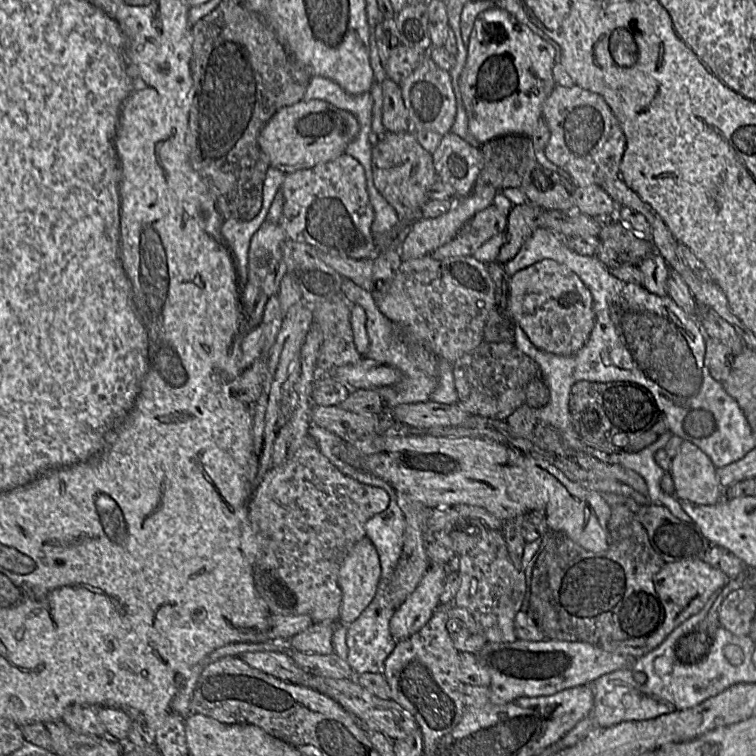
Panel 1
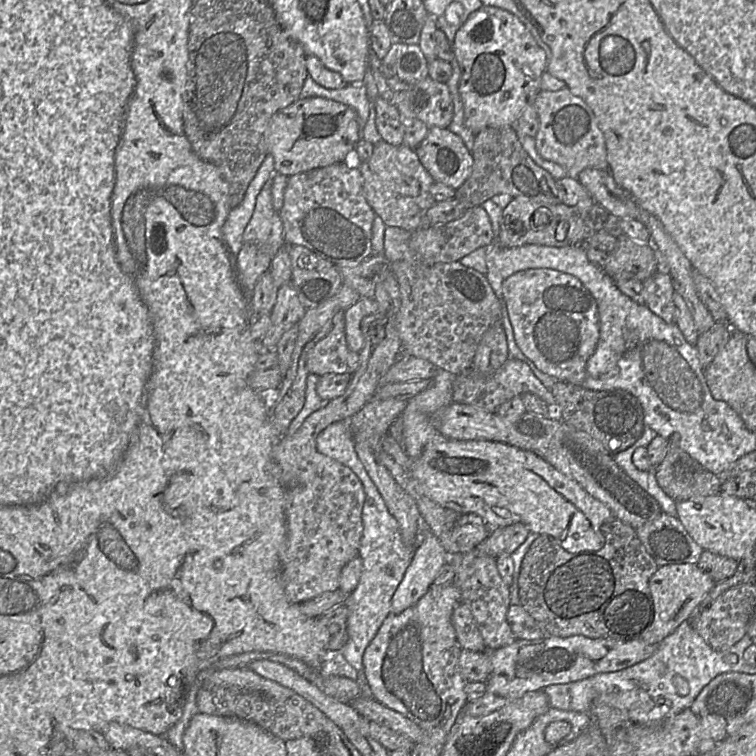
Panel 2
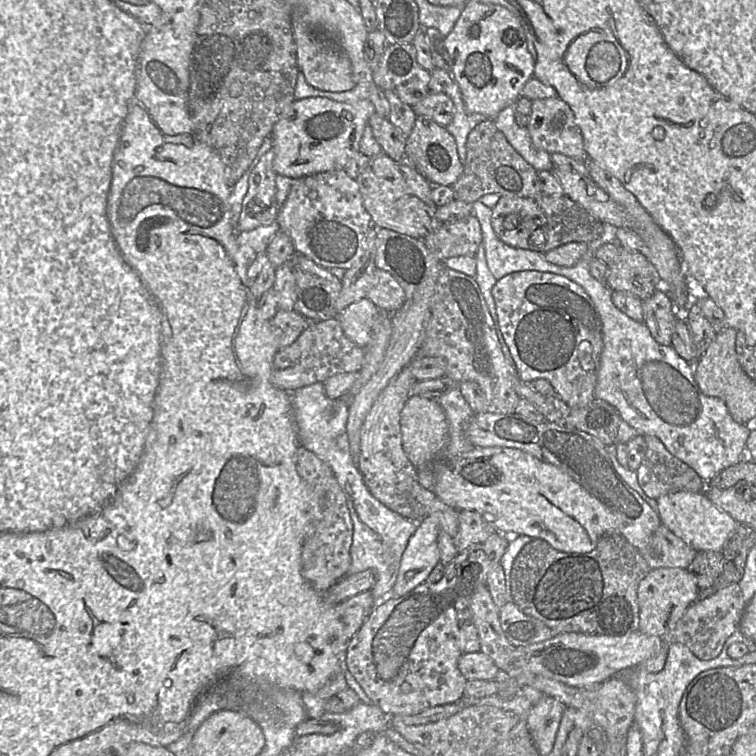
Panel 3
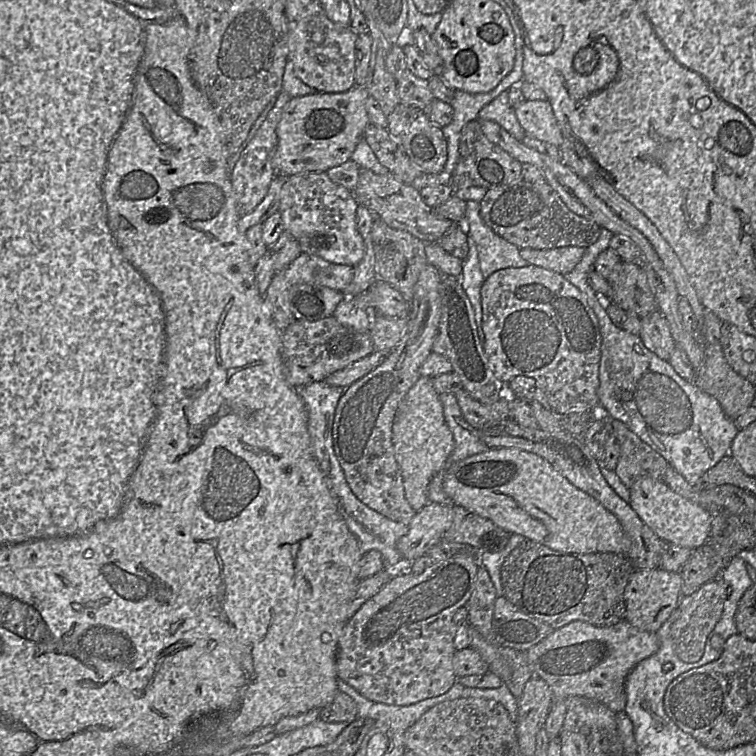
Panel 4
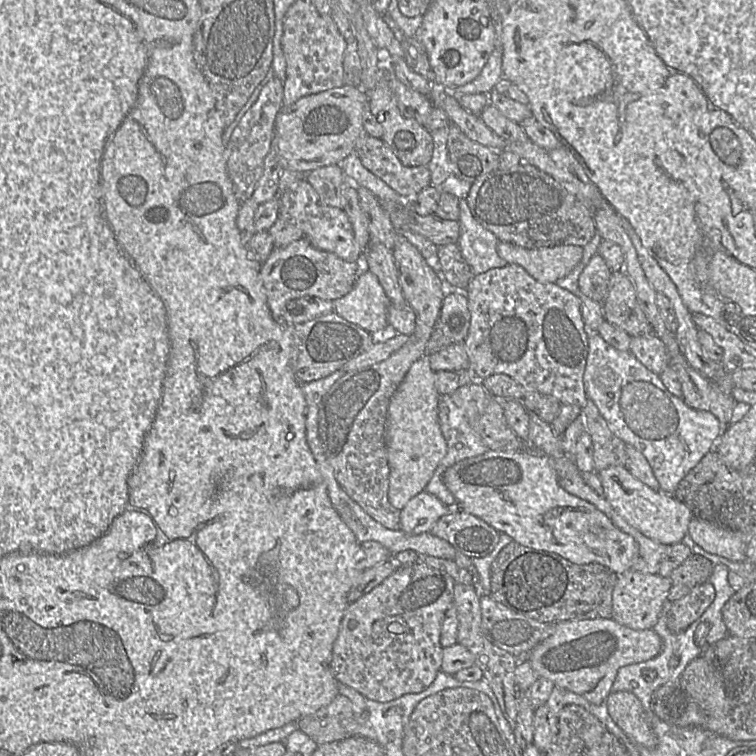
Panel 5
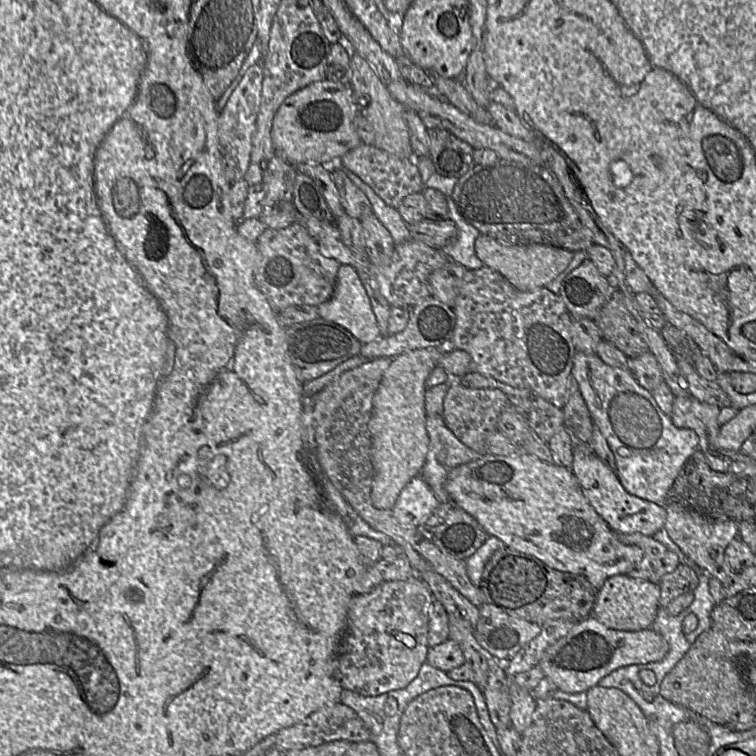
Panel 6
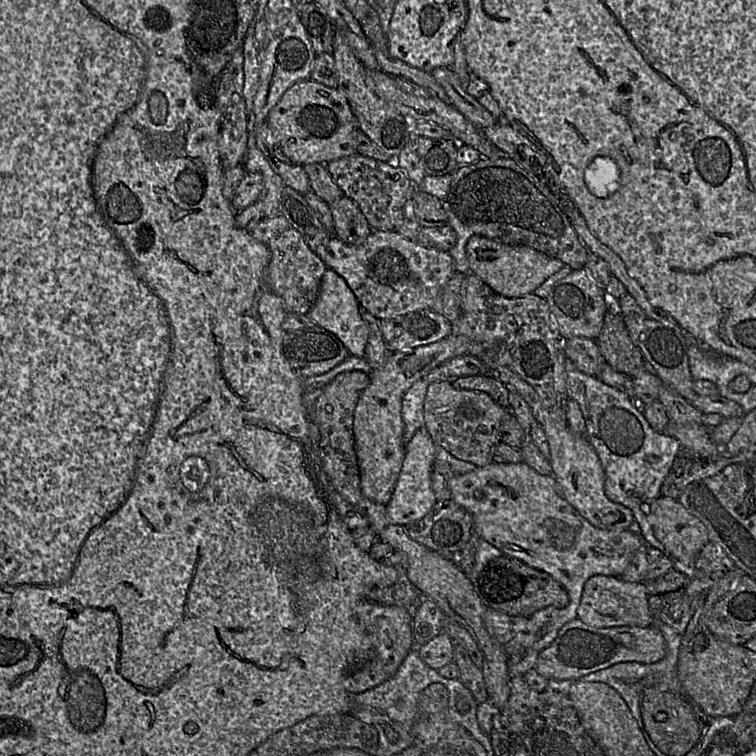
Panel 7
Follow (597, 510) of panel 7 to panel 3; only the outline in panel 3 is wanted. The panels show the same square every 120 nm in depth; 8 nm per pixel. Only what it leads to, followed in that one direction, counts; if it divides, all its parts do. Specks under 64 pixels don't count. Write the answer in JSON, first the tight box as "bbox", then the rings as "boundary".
{"bbox":[656,492,739,552],"boundary":[[[676,492],[656,499],[661,524],[695,551],[721,552],[739,525],[729,514],[715,506],[704,493]]]}

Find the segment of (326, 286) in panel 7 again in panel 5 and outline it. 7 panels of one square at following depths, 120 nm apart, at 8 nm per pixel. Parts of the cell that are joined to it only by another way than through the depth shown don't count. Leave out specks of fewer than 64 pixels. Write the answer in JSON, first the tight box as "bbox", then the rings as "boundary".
{"bbox":[333,270,390,334],"boundary":[[[361,270],[352,290],[333,302],[333,312],[370,334],[388,326],[390,301],[377,277],[368,270]]]}

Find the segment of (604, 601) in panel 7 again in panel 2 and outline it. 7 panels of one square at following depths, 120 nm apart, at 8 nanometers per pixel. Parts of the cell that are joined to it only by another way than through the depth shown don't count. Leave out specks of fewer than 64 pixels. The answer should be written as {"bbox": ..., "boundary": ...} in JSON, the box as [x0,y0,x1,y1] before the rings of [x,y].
{"bbox":[649,564,715,635],"boundary":[[[671,564],[659,567],[649,579],[649,590],[655,606],[653,619],[655,634],[670,635],[683,622],[689,622],[715,584],[697,564]]]}

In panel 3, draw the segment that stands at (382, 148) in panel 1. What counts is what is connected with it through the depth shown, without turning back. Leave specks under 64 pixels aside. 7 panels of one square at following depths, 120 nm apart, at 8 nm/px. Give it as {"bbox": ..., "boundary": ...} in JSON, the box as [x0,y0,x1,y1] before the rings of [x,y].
{"bbox":[357,152,443,239],"boundary":[[[381,152],[371,158],[357,182],[363,205],[376,227],[424,239],[443,224],[436,217],[438,207],[431,198],[433,185],[408,160],[395,161]]]}

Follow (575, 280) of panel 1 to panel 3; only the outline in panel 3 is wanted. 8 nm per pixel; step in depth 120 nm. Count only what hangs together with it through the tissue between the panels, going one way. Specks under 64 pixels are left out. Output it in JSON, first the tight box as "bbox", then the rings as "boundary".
{"bbox":[494,270,603,408],"boundary":[[[535,270],[513,272],[494,284],[495,326],[507,346],[518,378],[524,383],[547,380],[561,399],[572,408],[590,402],[594,396],[603,349],[602,323],[599,313],[585,290],[565,276]]]}

